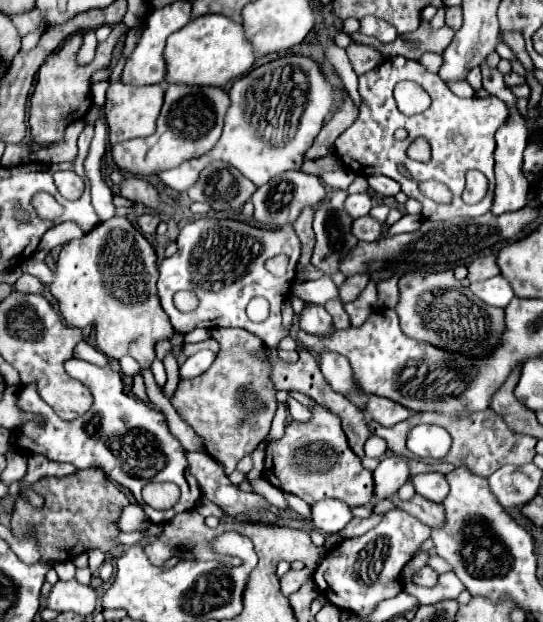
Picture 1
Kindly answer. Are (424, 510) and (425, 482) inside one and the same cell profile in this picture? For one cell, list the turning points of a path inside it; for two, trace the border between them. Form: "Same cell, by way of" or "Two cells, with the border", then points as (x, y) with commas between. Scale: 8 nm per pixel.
Two cells, with the border (415, 494), (418, 494), (420, 497), (423, 497), (428, 501), (433, 501), (434, 503), (442, 504)

